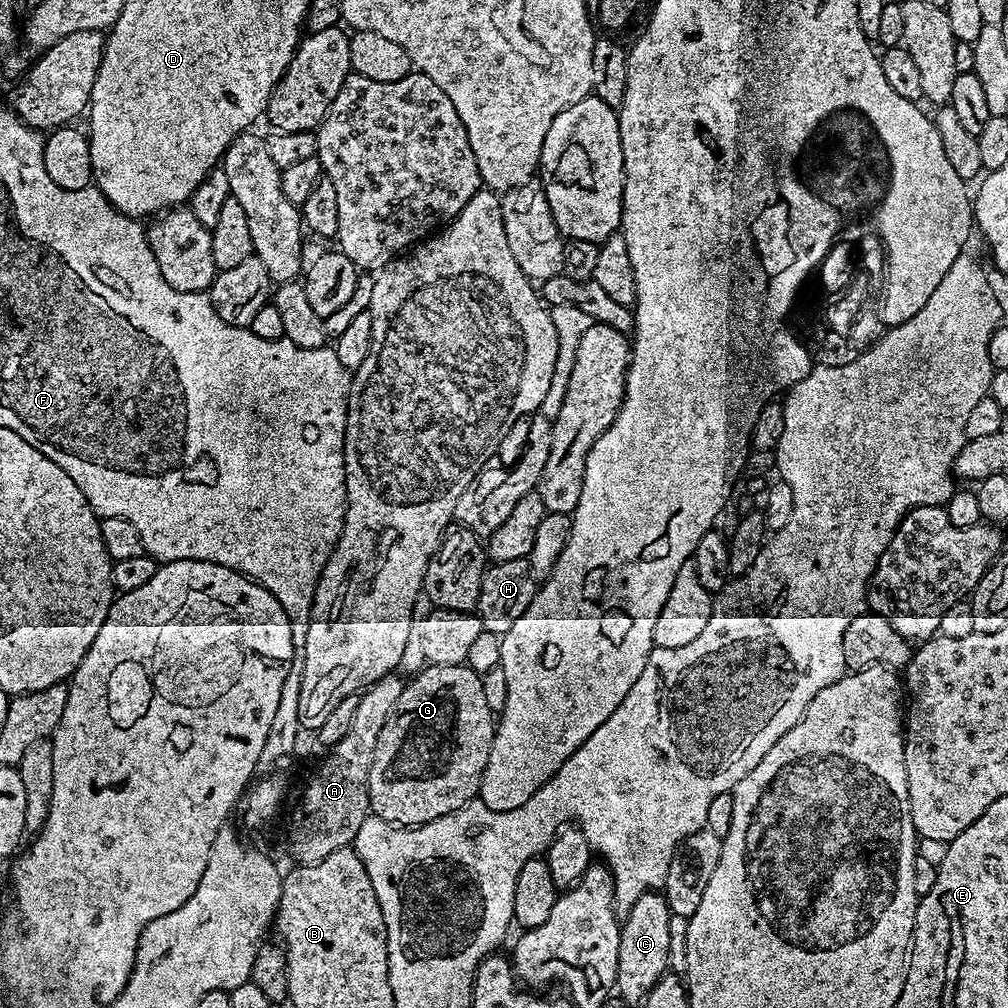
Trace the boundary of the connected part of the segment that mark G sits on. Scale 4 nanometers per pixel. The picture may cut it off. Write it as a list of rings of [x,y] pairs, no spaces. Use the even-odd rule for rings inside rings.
[[[467,663],[428,664],[412,684],[405,685],[398,711],[380,732],[374,766],[370,766],[368,803],[379,819],[397,826],[429,824],[431,820],[451,817],[453,812],[477,799],[498,723],[497,713],[492,713],[492,704],[484,689],[484,680],[485,677]]]

